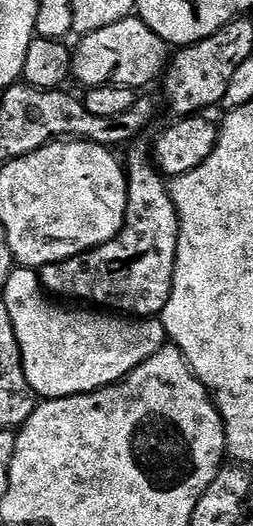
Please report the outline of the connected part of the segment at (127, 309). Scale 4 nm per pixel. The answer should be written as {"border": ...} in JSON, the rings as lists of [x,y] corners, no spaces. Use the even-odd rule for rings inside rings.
{"border":[[[131,145],[130,155],[124,158],[126,219],[122,224],[122,230],[115,238],[108,240],[95,250],[89,250],[80,256],[72,256],[63,262],[53,262],[41,267],[42,289],[47,295],[58,300],[69,300],[74,304],[85,304],[87,307],[97,308],[102,312],[113,312],[118,316],[135,318],[153,318],[161,315],[162,309],[168,304],[178,251],[178,213],[174,207],[174,201],[170,198],[167,179],[154,165],[151,151],[147,147],[145,150],[144,147],[138,145]]]}

